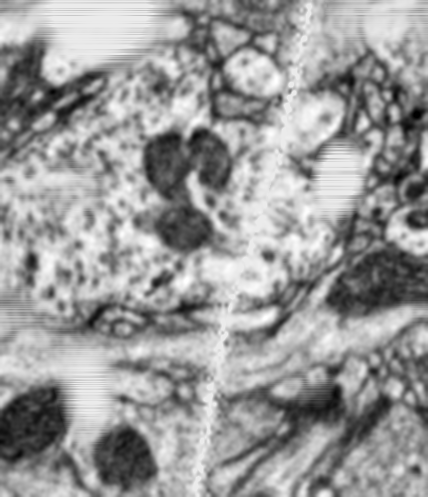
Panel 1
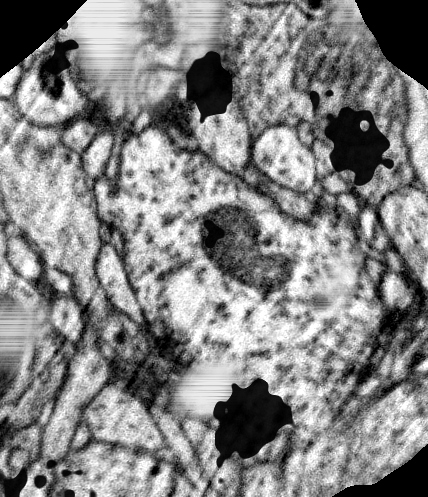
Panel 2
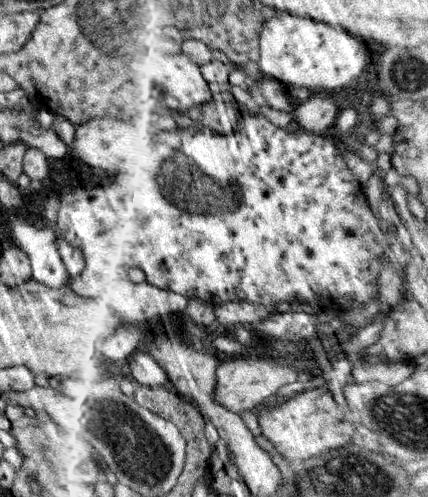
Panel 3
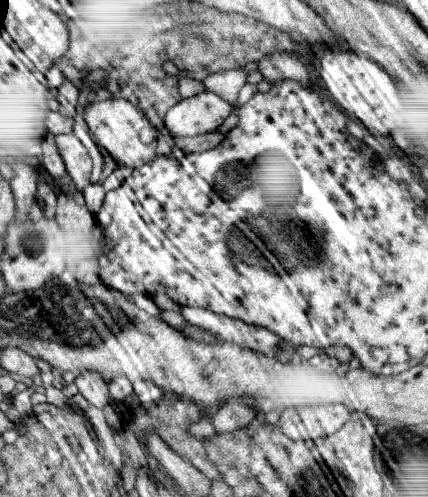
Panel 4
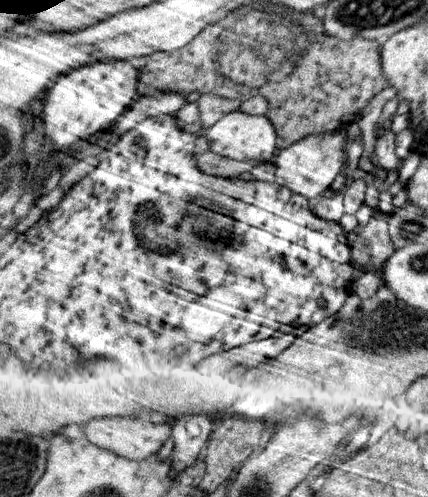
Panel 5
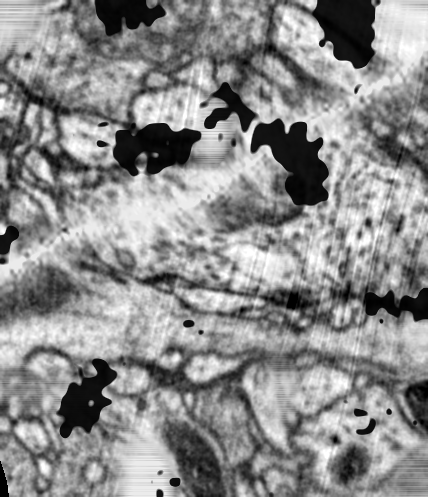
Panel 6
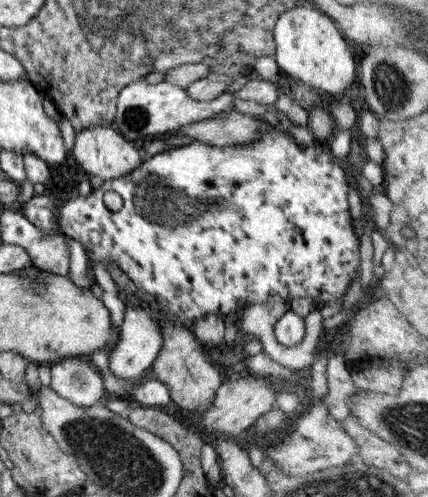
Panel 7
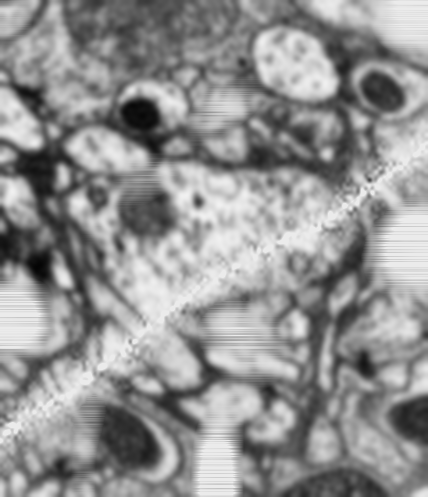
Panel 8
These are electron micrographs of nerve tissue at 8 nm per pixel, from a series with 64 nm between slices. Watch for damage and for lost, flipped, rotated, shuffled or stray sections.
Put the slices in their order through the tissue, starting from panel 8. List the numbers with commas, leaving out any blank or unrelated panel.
8, 7, 3, 2, 6, 5, 1, 4

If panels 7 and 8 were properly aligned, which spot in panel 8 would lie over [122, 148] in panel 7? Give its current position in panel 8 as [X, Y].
[122, 144]

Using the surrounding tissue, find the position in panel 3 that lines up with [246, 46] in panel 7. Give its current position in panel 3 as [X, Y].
[232, 42]

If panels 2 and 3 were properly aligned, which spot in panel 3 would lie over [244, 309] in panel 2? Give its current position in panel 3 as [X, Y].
[250, 236]

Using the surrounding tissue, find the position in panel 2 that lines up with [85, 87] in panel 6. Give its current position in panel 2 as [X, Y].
[263, 85]

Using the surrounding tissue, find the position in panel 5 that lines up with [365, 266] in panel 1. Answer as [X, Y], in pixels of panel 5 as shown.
[366, 316]

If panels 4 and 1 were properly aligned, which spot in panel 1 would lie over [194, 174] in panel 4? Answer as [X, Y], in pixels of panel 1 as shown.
[238, 144]

